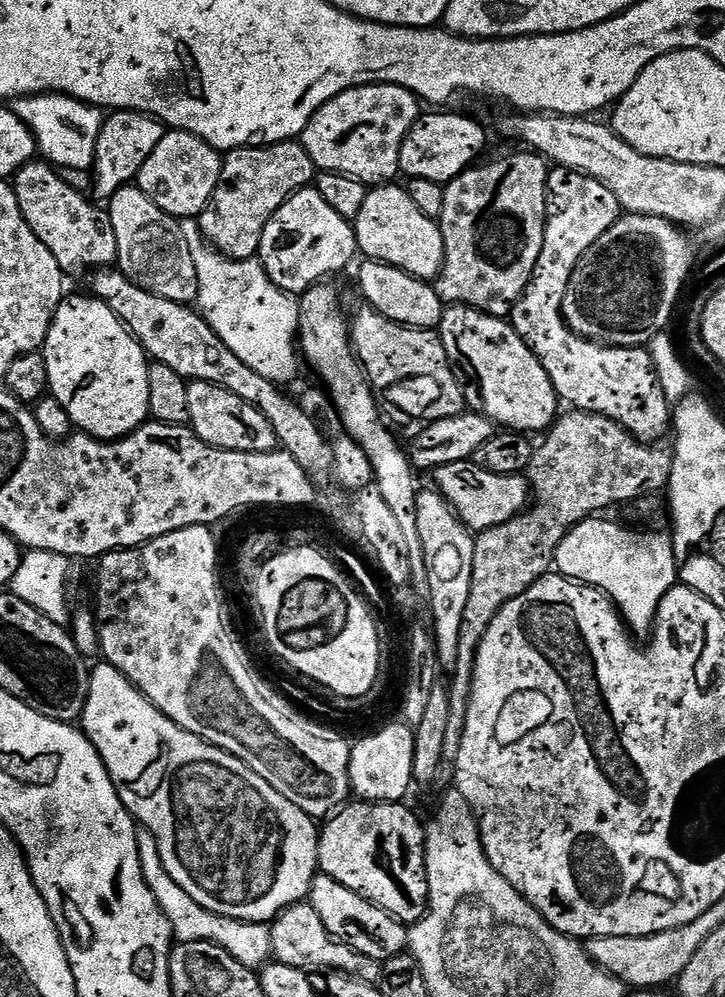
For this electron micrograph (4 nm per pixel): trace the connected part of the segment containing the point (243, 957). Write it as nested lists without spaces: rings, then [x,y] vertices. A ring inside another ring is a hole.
[[[137,829],[136,841],[138,842],[139,861],[142,862],[143,877],[146,878],[147,885],[150,886],[159,908],[168,916],[172,924],[173,937],[177,941],[208,940],[212,944],[217,944],[219,948],[225,948],[235,960],[242,962],[242,966],[253,970],[263,969],[264,965],[273,959],[272,930],[268,924],[251,924],[245,920],[231,920],[198,906],[198,902],[194,902],[194,898],[190,898],[190,894],[186,894],[186,890],[182,890],[182,886],[178,886],[178,882],[174,882],[174,878],[171,878],[166,870],[161,852],[158,850],[157,840],[152,832]]]

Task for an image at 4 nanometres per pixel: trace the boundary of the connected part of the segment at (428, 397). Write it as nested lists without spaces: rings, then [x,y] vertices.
[[[360,306],[350,320],[350,339],[356,350],[356,359],[360,361],[365,377],[378,394],[383,411],[400,420],[420,420],[431,422],[457,416],[465,411],[464,390],[452,363],[448,361],[446,350],[439,335],[426,328],[408,328],[404,324],[395,324],[392,320],[380,316],[373,308]]]

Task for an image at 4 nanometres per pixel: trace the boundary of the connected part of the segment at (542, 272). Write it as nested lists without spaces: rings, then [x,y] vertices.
[[[553,167],[548,174],[548,217],[542,254],[538,258],[538,266],[534,270],[532,280],[521,294],[520,301],[512,308],[510,323],[522,338],[522,342],[526,342],[526,346],[538,358],[538,362],[542,362],[557,397],[563,403],[565,400],[573,409],[593,412],[618,422],[636,440],[660,442],[667,432],[669,435],[674,412],[659,384],[649,349],[644,346],[614,348],[610,344],[598,344],[585,336],[579,336],[577,332],[572,332],[564,321],[564,299],[572,272],[586,254],[586,250],[590,250],[590,246],[594,246],[594,242],[598,242],[598,238],[602,238],[602,234],[606,234],[606,230],[610,230],[610,226],[614,226],[614,222],[619,220],[621,215],[618,198],[614,198],[614,194],[610,194],[610,190],[602,186],[602,182],[569,168]]]

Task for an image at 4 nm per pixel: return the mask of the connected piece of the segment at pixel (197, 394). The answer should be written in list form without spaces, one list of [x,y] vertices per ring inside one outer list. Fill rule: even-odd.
[[[194,380],[188,385],[187,397],[190,401],[188,424],[202,442],[231,452],[277,451],[276,435],[270,422],[266,422],[266,418],[257,408],[230,394],[230,390],[222,390],[215,388],[213,384]]]

